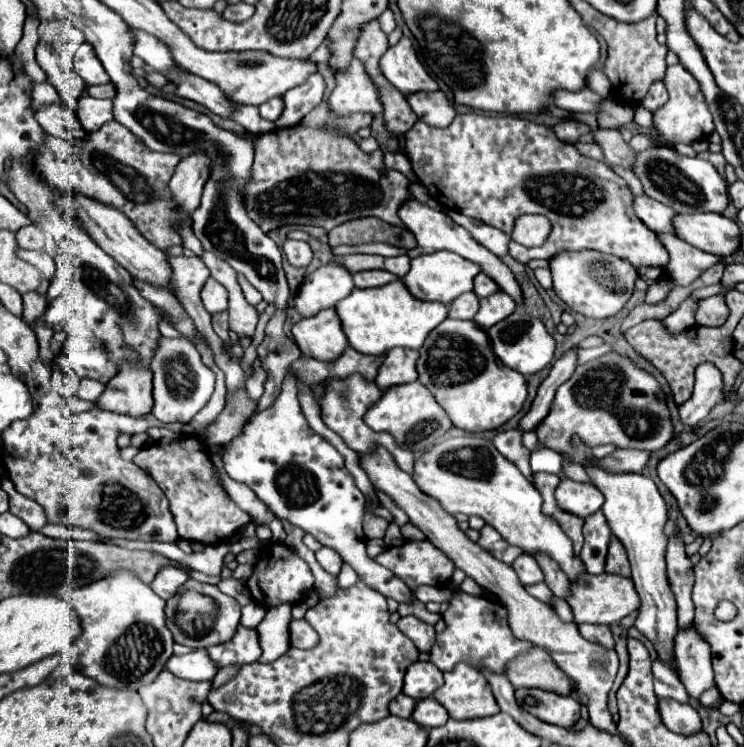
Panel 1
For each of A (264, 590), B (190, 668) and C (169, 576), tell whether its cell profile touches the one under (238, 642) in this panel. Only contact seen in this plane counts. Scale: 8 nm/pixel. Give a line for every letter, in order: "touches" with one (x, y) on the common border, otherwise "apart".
A: apart
B: touches (212, 657)
C: apart

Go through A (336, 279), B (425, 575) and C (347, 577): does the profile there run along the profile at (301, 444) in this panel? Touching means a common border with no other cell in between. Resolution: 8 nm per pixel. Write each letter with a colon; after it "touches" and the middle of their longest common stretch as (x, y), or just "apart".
A: apart
B: touches (393, 574)
C: touches (352, 567)

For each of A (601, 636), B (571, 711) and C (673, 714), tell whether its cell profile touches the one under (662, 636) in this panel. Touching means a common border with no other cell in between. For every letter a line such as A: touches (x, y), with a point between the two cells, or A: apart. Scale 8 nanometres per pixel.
A: apart
B: apart
C: apart

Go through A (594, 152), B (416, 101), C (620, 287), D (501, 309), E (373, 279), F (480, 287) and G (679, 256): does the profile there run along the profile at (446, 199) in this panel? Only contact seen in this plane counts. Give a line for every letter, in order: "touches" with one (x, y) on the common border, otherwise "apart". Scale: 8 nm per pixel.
A: touches (583, 154)
B: touches (437, 126)
C: touches (599, 252)
D: apart
E: apart
F: apart
G: touches (665, 248)

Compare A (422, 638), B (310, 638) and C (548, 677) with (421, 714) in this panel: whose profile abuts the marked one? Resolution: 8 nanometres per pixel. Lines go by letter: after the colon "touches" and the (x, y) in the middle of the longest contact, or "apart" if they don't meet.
A: apart
B: apart
C: apart

